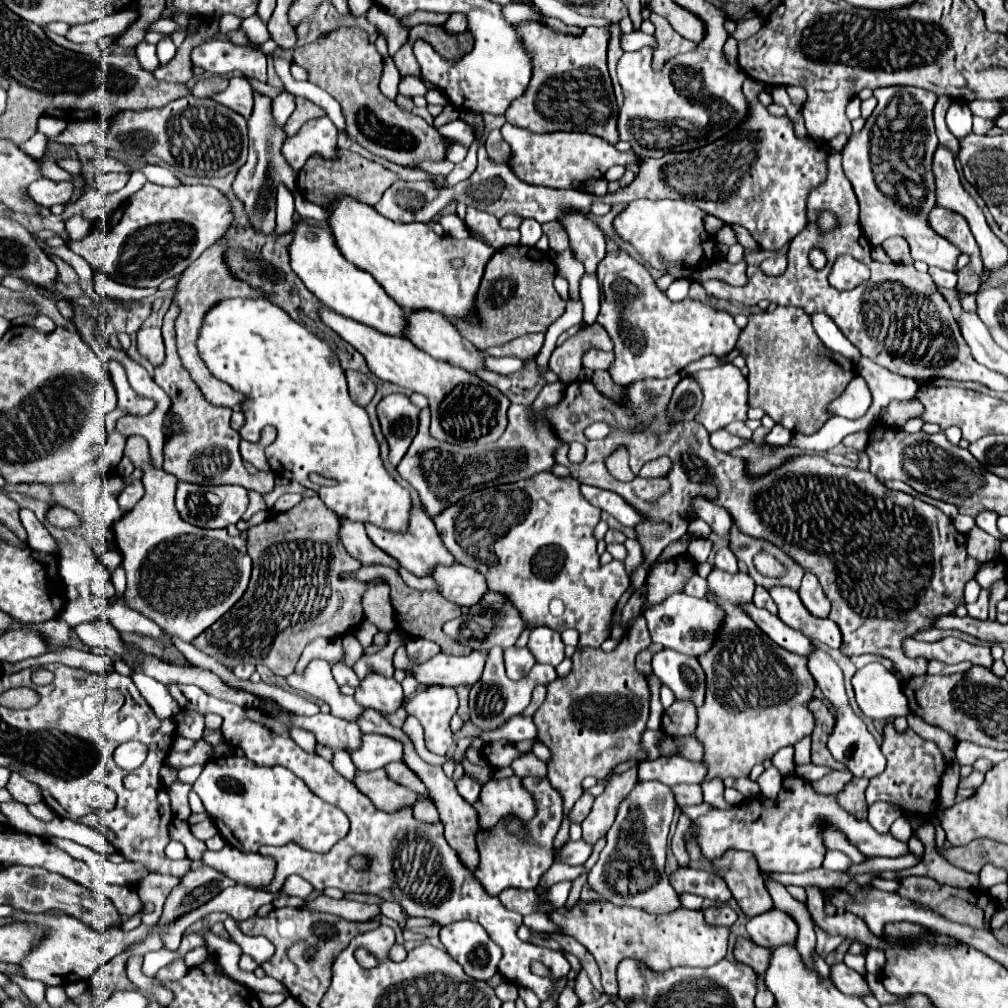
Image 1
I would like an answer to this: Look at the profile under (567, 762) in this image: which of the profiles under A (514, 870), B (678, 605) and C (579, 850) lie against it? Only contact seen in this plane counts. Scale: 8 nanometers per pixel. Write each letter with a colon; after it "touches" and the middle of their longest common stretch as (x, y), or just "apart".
A: touches (562, 815)
B: touches (647, 627)
C: touches (562, 850)

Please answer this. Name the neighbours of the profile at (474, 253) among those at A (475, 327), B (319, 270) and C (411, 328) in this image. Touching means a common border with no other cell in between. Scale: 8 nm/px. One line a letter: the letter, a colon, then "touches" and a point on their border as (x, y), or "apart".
A: touches (476, 292)
B: touches (365, 271)
C: touches (432, 310)

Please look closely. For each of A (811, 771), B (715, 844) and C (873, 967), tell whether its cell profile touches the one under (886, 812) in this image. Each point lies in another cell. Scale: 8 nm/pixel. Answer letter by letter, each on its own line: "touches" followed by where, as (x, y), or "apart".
A: apart
B: touches (875, 829)
C: apart

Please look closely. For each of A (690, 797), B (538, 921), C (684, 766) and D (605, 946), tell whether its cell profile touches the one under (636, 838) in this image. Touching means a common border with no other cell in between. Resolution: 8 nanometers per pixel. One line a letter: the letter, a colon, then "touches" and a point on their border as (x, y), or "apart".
A: touches (673, 796)
B: apart
C: touches (656, 780)
D: touches (641, 908)

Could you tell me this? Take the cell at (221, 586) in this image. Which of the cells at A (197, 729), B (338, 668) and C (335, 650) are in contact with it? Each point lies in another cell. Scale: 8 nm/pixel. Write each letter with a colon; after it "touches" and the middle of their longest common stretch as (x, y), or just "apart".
A: apart
B: apart
C: apart

